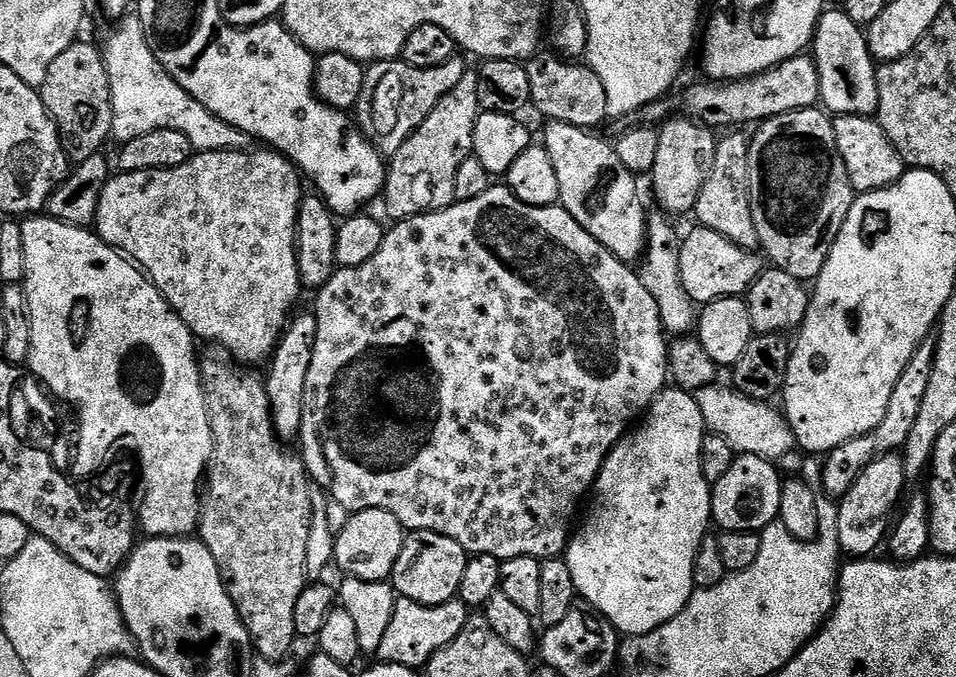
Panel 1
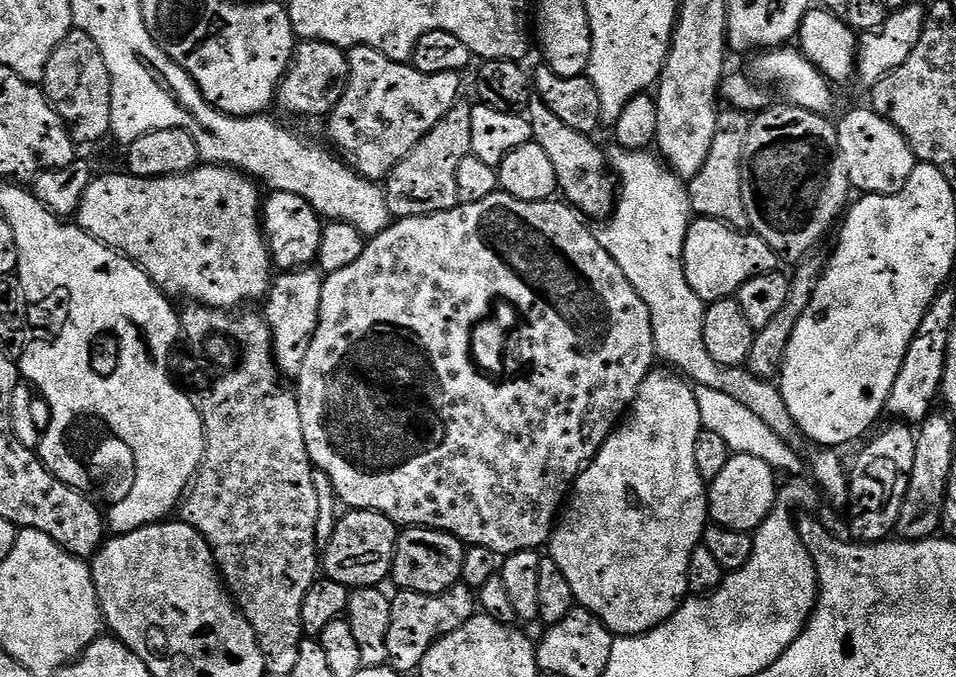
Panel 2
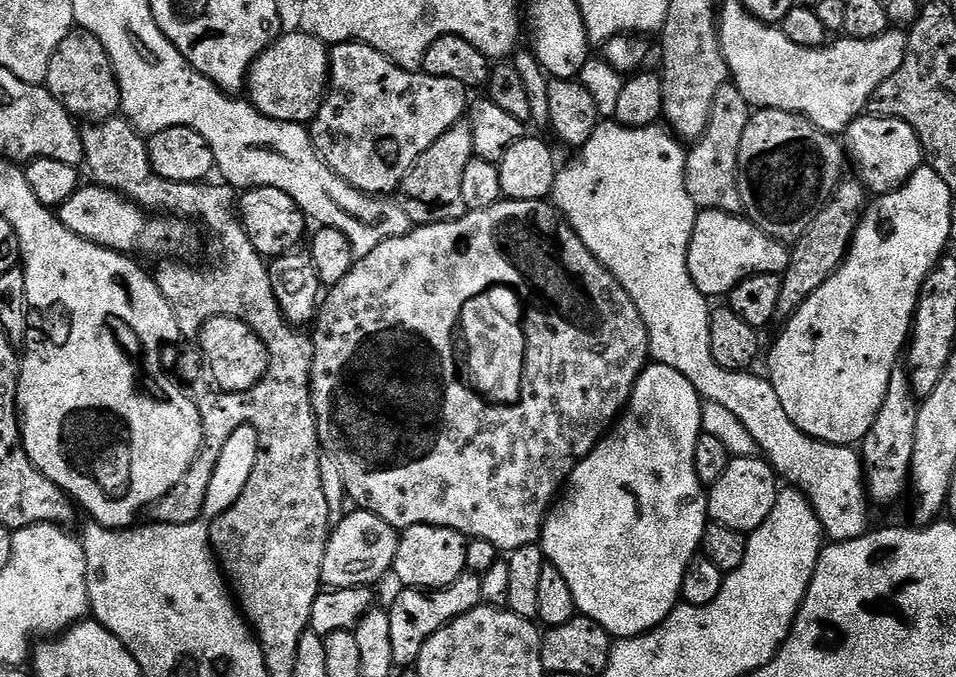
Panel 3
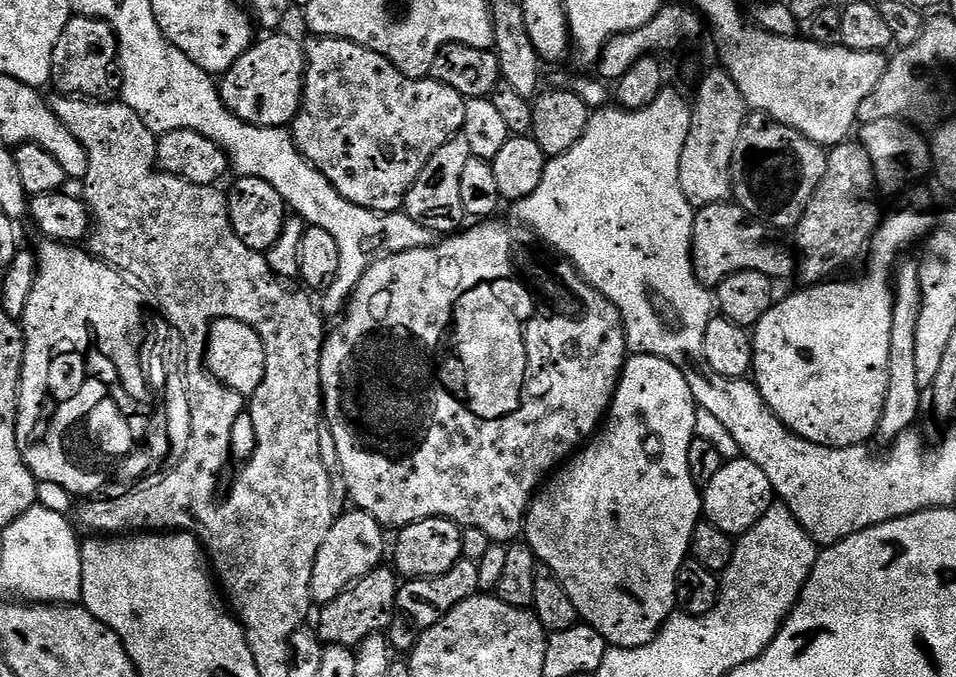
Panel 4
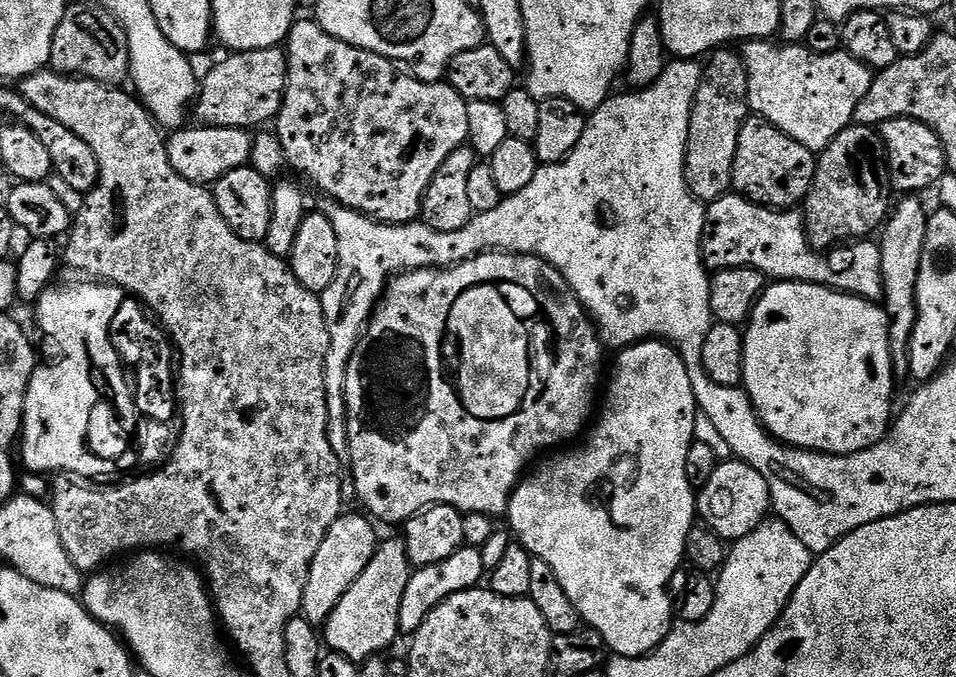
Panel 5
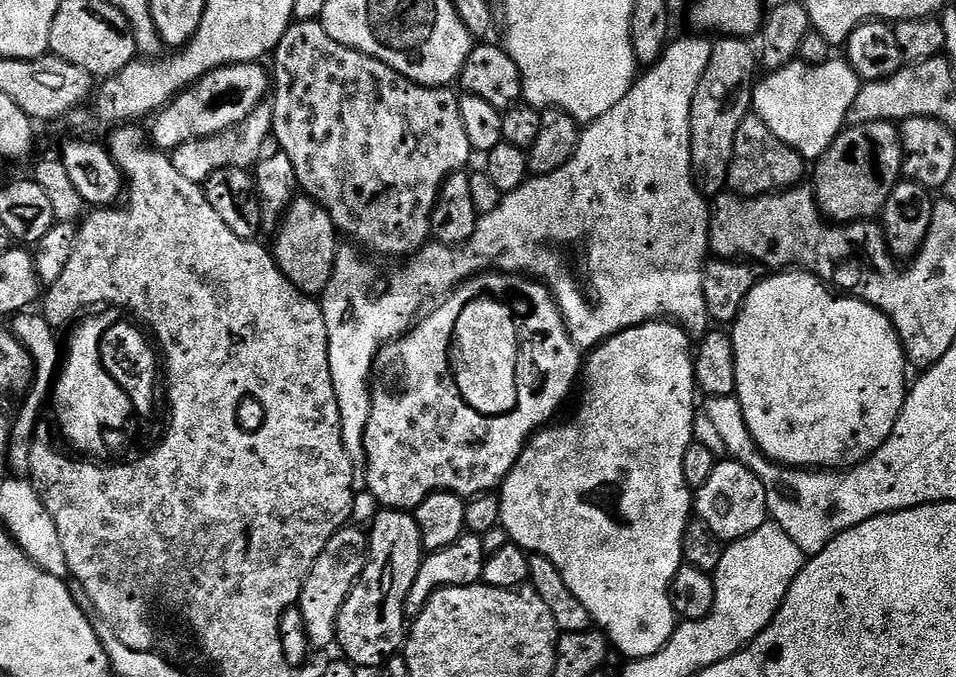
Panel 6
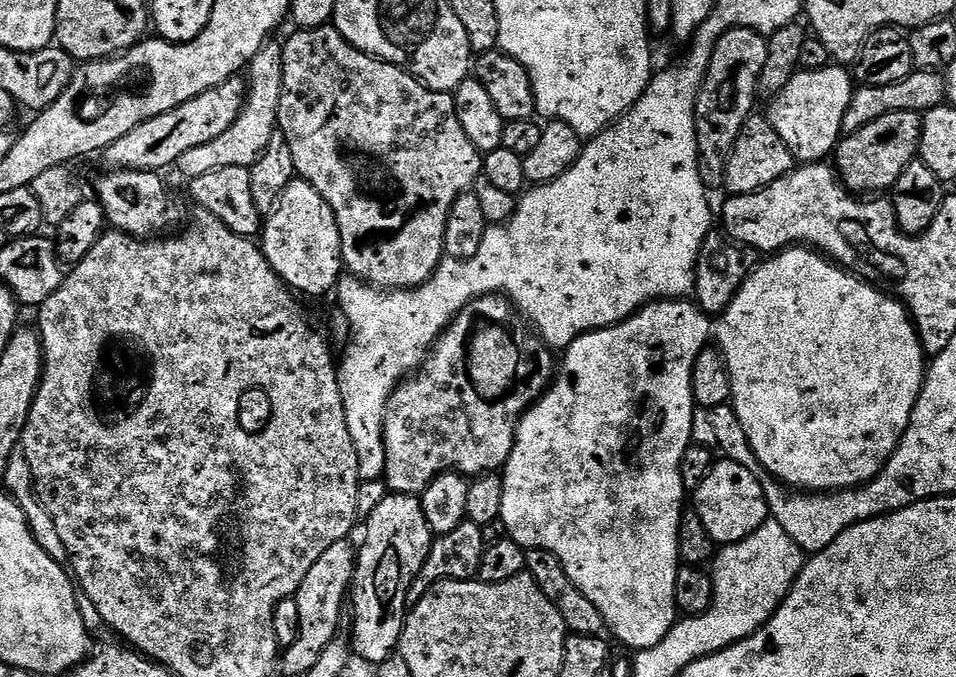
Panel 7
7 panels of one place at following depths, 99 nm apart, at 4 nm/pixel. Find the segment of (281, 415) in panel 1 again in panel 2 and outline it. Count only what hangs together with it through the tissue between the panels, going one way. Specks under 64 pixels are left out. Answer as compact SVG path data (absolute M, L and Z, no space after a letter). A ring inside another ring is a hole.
M313 266L300 268L297 272L280 272L268 289L262 304L262 315L267 320L272 335L272 353L281 377L299 378L302 374L302 362L306 362L310 342L314 342L314 334L318 330L323 285L324 276L319 267Z

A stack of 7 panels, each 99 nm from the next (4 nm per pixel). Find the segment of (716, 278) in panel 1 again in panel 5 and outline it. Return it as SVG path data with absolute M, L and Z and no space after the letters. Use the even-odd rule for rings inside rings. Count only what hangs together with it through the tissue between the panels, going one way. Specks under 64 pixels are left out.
M729 194L707 205L704 213L700 256L709 273L727 268L753 268L776 282L799 280L802 284L822 284L837 292L879 301L882 296L879 243L865 238L845 247L843 252L844 256L817 254L808 242L804 214L800 210L763 208L760 204L751 204L744 196Z

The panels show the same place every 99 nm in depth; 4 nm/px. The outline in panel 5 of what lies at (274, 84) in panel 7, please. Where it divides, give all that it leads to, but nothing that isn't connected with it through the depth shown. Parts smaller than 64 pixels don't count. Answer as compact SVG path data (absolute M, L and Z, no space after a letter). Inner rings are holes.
M207 126L177 128L167 137L168 161L182 178L195 184L211 186L230 170L245 167L252 159L254 136L243 128L210 128Z

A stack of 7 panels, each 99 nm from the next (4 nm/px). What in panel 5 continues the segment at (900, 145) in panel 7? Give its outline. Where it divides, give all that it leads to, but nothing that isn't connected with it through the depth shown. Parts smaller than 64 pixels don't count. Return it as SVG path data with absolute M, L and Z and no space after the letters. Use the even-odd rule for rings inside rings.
M849 124L819 153L814 182L802 205L809 244L816 250L832 250L828 248L835 244L844 246L871 237L887 221L893 200L888 155L879 131L867 124Z

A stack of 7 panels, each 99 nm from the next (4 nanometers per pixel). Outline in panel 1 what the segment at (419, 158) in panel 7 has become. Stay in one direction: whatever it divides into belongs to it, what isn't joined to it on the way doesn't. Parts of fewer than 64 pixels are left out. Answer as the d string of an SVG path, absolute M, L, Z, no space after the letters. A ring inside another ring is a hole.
M457 54L450 62L430 70L418 70L403 58L382 60L367 69L358 105L361 116L358 124L364 137L379 150L381 156L390 158L402 150L402 142L406 142L406 138L410 138L410 134L414 134L414 130L430 118L430 110L434 110L434 106L438 106L438 102L442 102L442 98L446 98L458 82L462 82L466 71L463 58L463 55Z

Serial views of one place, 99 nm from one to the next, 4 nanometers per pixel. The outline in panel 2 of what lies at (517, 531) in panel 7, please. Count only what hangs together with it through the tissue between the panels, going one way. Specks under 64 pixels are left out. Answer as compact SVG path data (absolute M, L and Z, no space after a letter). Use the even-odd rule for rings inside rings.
M653 370L648 373L638 390L636 401L630 409L630 415L617 427L616 431L609 434L604 445L598 450L596 457L588 463L583 474L572 485L566 511L559 517L556 527L553 528L550 541L550 549L552 548L550 559L558 562L562 574L566 574L566 579L570 582L570 590L574 590L577 605L586 609L587 612L595 614L616 636L640 636L669 620L680 609L681 604L689 595L688 567L690 566L690 554L694 554L694 550L701 547L704 530L710 523L706 481L698 474L698 465L694 462L694 442L698 442L698 434L702 430L696 394L693 385L687 379L681 378L675 371L664 371L668 372Z

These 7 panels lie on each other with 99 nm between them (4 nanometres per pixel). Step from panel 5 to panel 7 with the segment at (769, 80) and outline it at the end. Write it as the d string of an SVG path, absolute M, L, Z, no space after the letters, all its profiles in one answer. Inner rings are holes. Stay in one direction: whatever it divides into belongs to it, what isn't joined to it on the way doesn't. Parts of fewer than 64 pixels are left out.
M825 66L809 72L797 70L786 82L776 99L771 101L766 118L786 145L788 151L800 162L820 162L833 155L841 139L840 126L850 104L854 81L849 69L844 66ZM828 156L828 157L824 157Z

